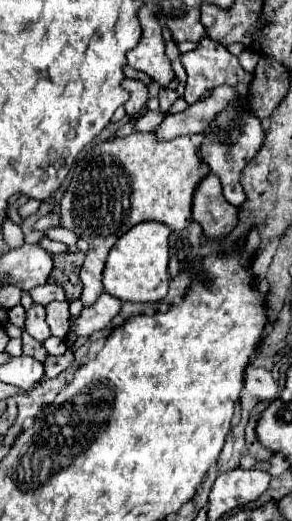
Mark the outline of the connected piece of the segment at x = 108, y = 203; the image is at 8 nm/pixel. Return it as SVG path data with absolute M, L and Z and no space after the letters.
M131 133L123 139L113 139L105 143L97 143L91 149L85 149L79 153L75 165L73 165L73 177L69 187L63 193L61 205L59 205L59 227L73 231L79 239L85 239L89 243L89 251L85 255L85 263L81 267L81 281L83 281L83 307L97 301L97 297L103 293L101 287L101 273L105 267L107 253L115 245L115 241L135 227L141 221L157 221L167 225L171 231L181 231L191 221L191 195L201 181L209 173L209 167L199 157L199 135L179 137L167 143L161 143L155 139L153 133Z

